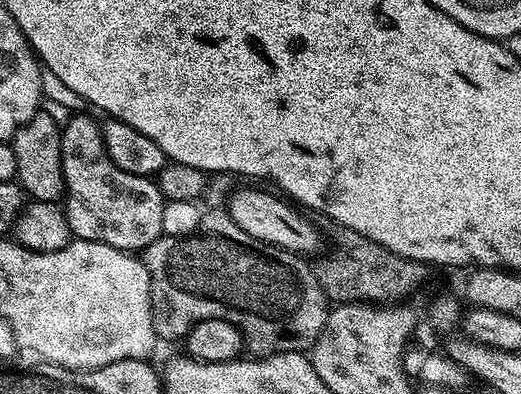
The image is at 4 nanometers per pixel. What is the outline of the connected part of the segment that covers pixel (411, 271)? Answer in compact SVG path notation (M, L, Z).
M341 229L340 250L332 259L318 266L316 279L320 281L329 303L370 302L373 304L396 304L407 294L412 294L424 282L429 267L412 258L390 252L382 244L370 240L353 230Z

